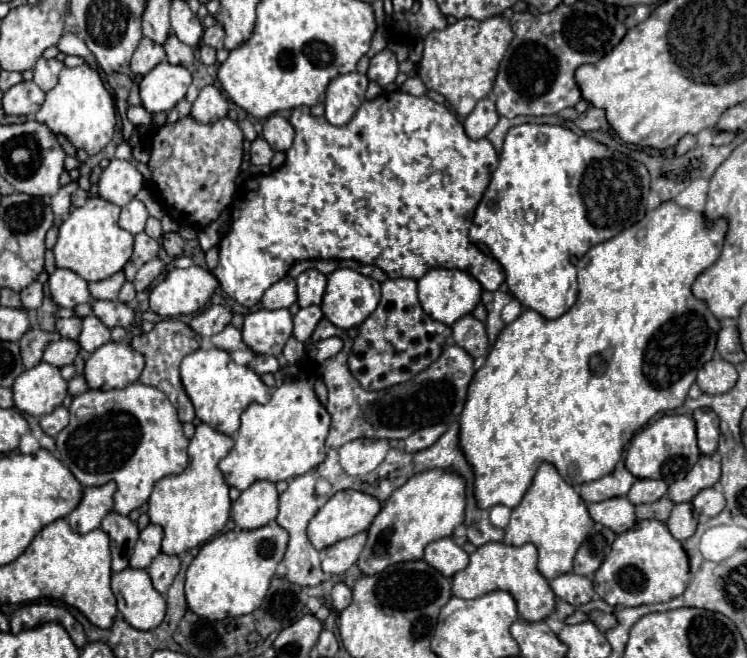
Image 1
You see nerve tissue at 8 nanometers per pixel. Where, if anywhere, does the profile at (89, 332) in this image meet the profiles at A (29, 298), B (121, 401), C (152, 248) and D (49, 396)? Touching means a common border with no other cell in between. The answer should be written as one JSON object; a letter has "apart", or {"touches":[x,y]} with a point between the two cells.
{"A":"apart","B":"apart","C":"apart","D":"apart"}

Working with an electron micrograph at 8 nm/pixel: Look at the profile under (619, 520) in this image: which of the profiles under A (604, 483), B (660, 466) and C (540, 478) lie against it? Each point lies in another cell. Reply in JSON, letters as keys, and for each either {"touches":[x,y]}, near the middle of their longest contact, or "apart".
{"A":{"touches":[607,499]},"B":"apart","C":{"touches":[589,513]}}

